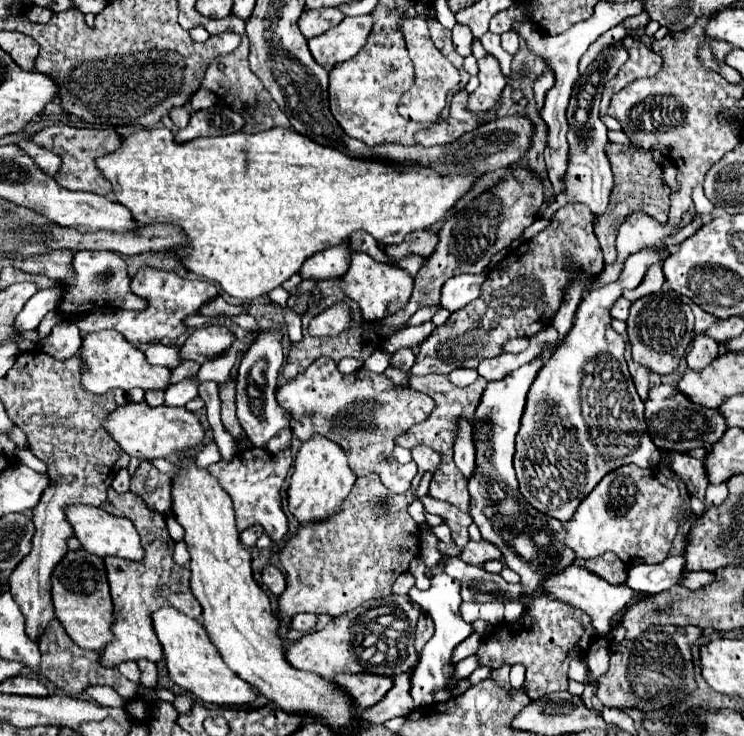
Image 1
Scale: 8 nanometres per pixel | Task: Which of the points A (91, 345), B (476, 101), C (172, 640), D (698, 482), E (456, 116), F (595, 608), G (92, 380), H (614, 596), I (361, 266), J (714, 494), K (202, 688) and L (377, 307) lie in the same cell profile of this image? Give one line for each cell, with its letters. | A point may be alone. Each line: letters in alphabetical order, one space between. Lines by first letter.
A G
B
C K
D
E
F H
I L
J

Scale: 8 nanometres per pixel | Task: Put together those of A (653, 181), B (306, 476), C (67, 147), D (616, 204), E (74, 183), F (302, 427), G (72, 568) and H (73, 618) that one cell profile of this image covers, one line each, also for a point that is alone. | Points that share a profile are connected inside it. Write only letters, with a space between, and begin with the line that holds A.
A D
B
C E
F
G H

